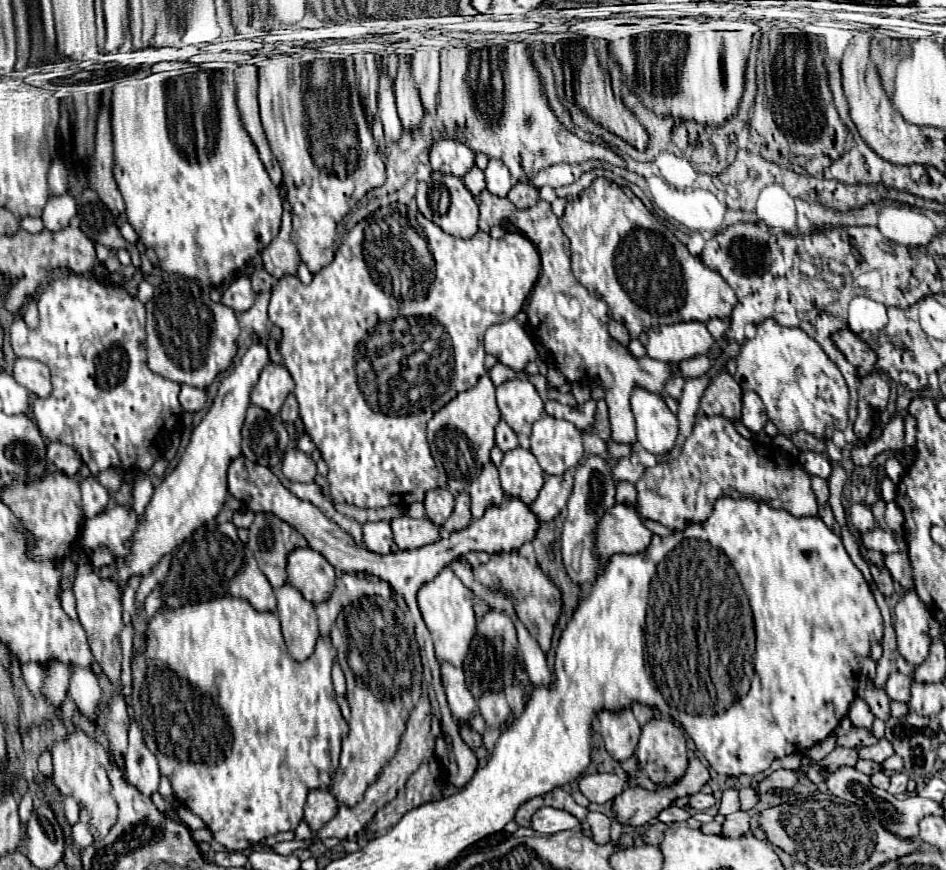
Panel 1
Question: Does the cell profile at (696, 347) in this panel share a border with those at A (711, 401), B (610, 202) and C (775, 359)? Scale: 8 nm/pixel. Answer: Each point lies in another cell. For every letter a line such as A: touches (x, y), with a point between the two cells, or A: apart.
A: apart
B: touches (675, 322)
C: apart

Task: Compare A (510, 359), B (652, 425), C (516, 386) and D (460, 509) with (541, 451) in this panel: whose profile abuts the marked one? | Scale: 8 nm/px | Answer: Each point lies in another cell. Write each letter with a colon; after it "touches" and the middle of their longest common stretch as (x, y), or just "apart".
A: apart
B: apart
C: touches (531, 431)
D: apart

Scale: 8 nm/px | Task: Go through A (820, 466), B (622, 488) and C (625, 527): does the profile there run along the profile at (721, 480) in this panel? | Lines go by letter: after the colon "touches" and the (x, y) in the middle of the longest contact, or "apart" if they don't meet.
A: touches (803, 468)
B: touches (636, 493)
C: touches (637, 512)

